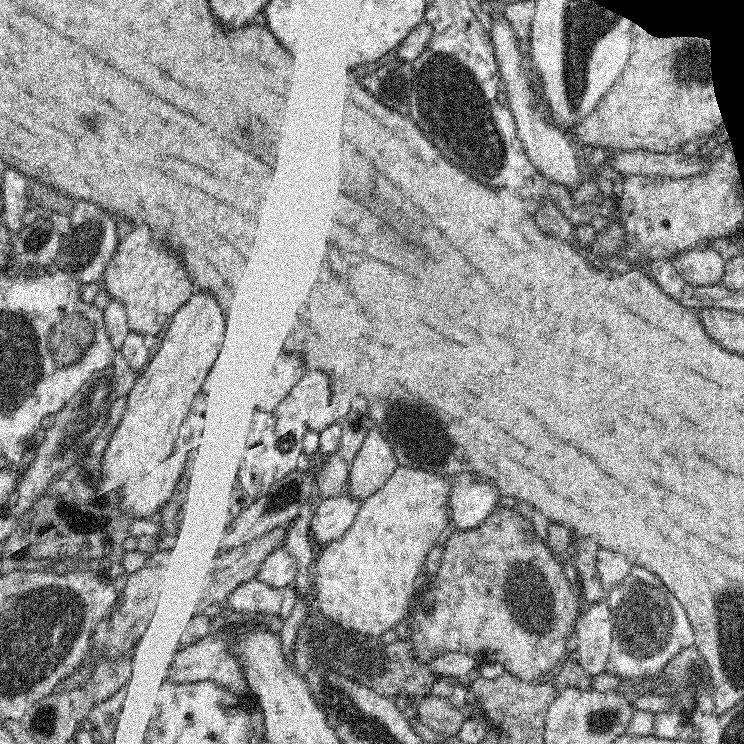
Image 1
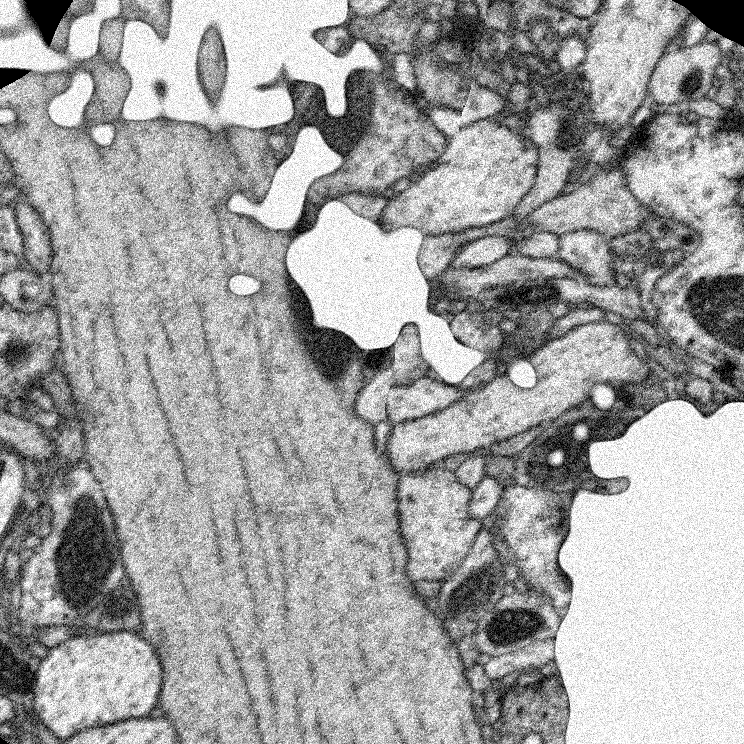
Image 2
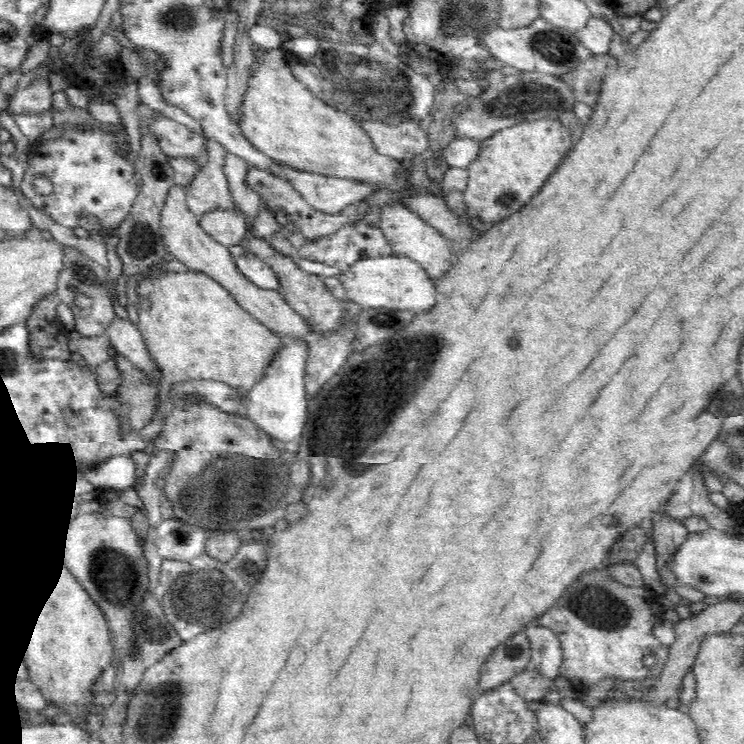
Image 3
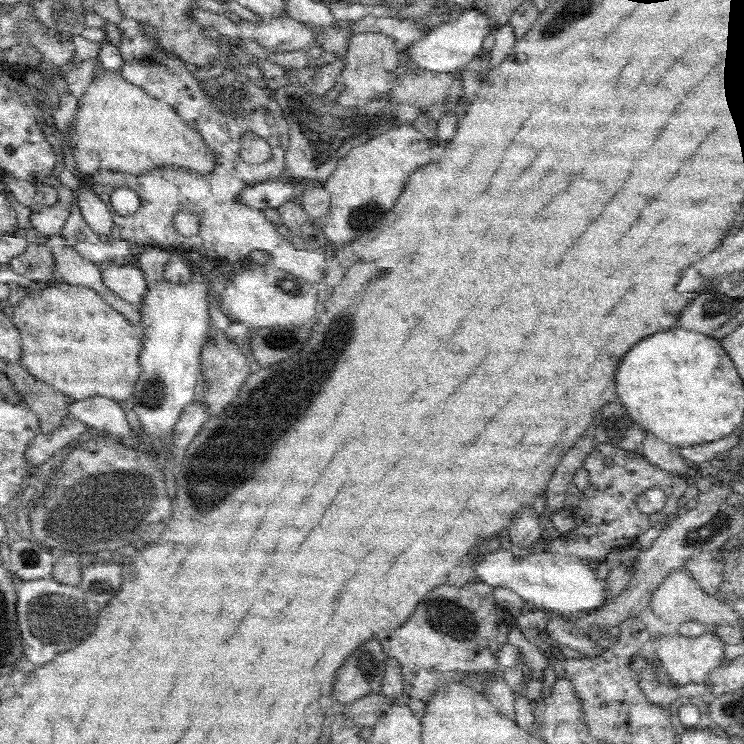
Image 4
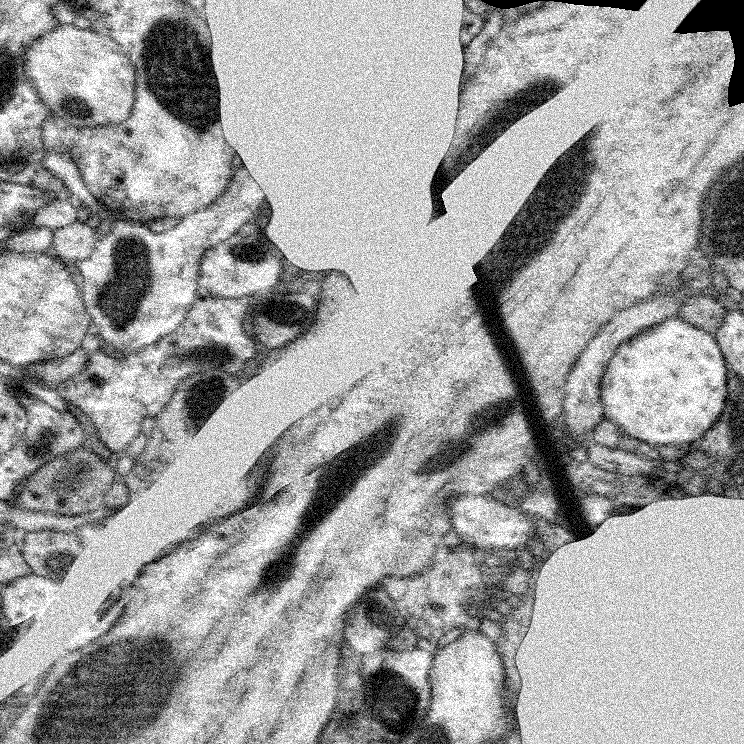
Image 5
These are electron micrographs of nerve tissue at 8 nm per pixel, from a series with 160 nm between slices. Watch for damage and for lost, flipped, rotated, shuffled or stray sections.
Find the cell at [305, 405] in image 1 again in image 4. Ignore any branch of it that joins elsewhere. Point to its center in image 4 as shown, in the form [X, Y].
[263, 297]

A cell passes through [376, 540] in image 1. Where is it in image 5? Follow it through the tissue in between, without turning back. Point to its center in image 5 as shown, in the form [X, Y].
[22, 306]

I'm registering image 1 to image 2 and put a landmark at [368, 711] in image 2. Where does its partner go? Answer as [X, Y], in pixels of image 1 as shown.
[61, 97]

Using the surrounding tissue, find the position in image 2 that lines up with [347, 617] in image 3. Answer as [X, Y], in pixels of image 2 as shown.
[169, 143]

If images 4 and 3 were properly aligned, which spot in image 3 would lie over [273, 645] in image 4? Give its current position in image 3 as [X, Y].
[417, 619]

